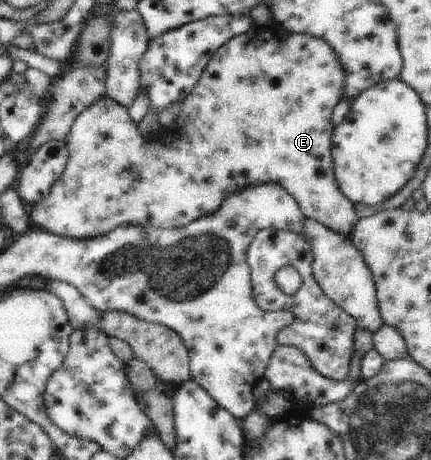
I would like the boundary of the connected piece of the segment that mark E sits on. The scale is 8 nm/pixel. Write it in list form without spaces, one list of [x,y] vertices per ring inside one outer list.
[[[252,28],[244,34],[231,38],[223,44],[204,67],[200,80],[192,89],[192,92],[184,97],[182,108],[176,120],[170,126],[161,126],[159,135],[152,138],[144,137],[138,131],[137,124],[131,119],[129,109],[104,96],[81,112],[72,123],[70,132],[65,138],[68,147],[68,158],[64,172],[52,185],[49,193],[40,199],[35,205],[28,208],[30,214],[30,226],[40,228],[42,231],[53,235],[63,236],[69,239],[93,239],[112,232],[120,225],[177,229],[188,226],[199,218],[214,214],[222,204],[222,201],[248,187],[263,185],[264,183],[276,183],[288,194],[294,197],[307,219],[323,224],[334,232],[349,235],[355,224],[359,221],[354,203],[340,190],[338,181],[333,171],[333,158],[331,153],[331,136],[334,125],[331,123],[331,114],[334,107],[341,101],[345,87],[345,70],[337,57],[333,46],[324,37],[315,37],[310,33],[292,33],[286,31],[270,32],[268,28]]]

